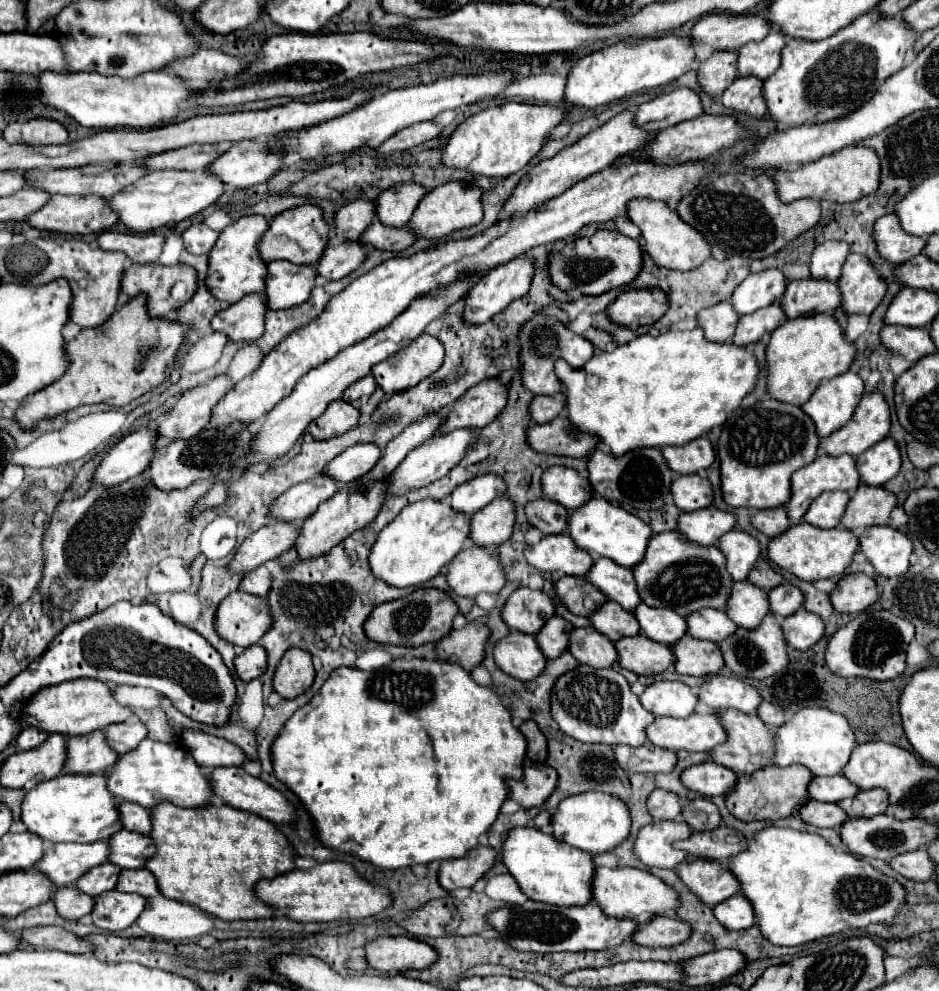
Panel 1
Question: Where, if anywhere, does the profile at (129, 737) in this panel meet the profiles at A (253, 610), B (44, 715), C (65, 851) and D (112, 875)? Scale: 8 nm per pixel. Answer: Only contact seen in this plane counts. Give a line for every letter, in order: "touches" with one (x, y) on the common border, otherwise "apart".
A: apart
B: touches (116, 723)
C: apart
D: apart

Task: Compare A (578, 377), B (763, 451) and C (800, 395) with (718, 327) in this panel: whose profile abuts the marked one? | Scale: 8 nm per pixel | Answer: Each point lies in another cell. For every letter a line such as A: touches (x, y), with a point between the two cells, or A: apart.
A: touches (710, 339)
B: apart
C: apart

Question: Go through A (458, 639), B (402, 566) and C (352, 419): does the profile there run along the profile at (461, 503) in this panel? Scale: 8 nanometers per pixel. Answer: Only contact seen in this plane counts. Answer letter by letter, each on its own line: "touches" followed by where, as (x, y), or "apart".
A: apart
B: touches (459, 510)
C: apart

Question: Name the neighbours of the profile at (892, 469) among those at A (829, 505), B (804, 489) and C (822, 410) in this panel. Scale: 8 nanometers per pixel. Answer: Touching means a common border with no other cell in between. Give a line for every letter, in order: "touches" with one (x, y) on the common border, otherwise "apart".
A: apart
B: touches (858, 470)
C: apart

